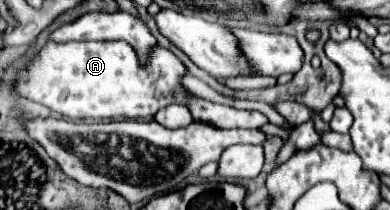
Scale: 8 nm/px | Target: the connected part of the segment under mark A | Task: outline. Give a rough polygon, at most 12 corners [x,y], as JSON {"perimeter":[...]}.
{"perimeter":[[47,42],[17,92],[67,118],[259,128],[261,112],[191,94],[167,48]]}

